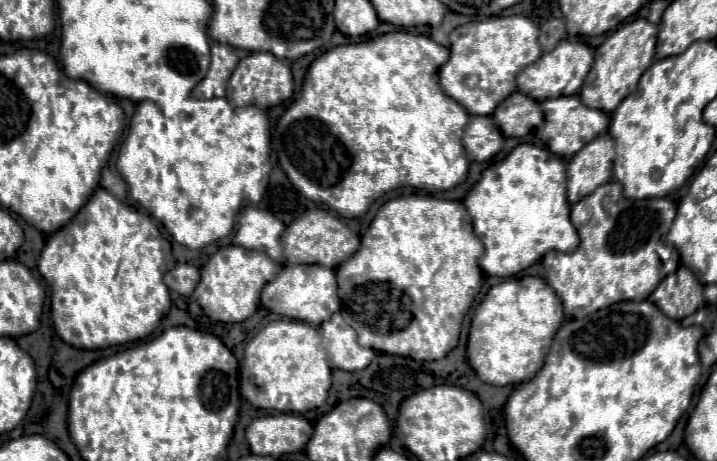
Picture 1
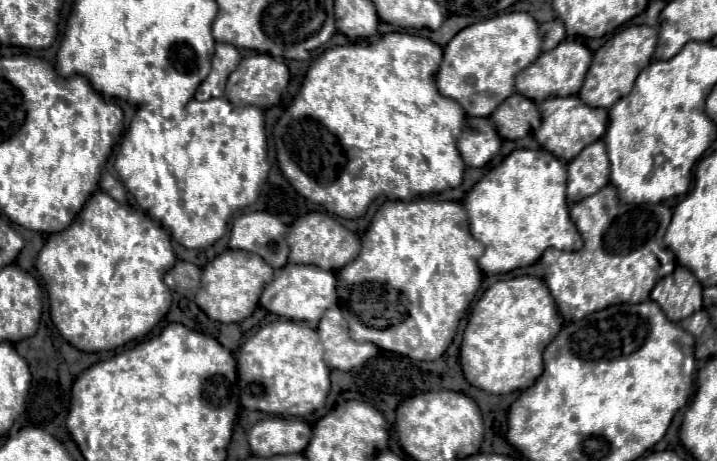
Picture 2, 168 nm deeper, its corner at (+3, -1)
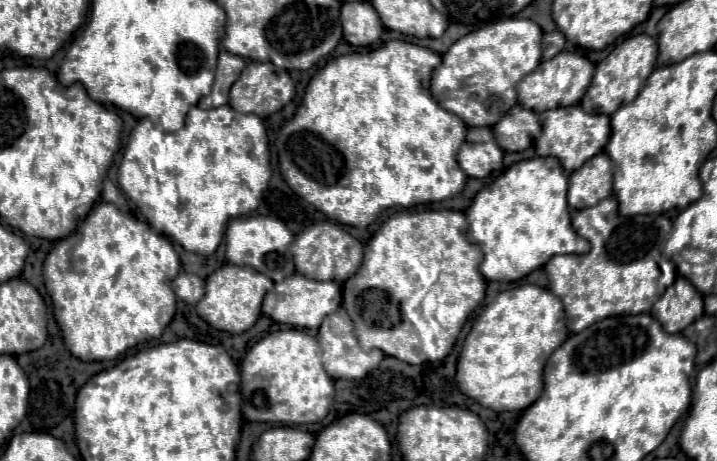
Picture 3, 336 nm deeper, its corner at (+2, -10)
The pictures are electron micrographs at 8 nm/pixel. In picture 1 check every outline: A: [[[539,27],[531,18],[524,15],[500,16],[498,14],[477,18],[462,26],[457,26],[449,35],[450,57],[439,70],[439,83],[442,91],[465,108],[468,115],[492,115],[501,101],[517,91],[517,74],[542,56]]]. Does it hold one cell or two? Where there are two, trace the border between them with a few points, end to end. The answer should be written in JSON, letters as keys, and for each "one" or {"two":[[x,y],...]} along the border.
{"A":"one"}

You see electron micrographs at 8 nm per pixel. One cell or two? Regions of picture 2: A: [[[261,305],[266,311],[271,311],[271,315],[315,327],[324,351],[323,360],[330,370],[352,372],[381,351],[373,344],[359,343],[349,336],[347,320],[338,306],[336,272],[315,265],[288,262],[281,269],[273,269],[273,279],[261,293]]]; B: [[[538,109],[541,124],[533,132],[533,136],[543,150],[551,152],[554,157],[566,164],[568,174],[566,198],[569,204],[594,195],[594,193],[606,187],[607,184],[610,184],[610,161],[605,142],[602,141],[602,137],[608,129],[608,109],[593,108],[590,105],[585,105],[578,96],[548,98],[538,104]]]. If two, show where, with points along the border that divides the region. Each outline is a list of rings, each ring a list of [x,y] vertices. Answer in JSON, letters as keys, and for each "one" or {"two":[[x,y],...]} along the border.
{"A":{"two":[[338,307],[330,308],[320,318],[315,327]]},"B":{"two":[[601,139],[599,138],[586,145],[566,164]]}}

